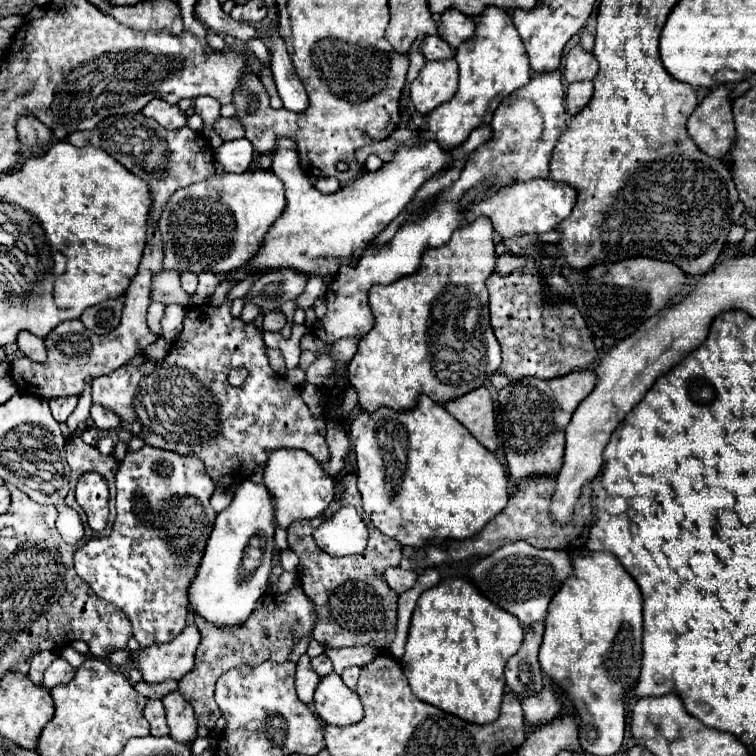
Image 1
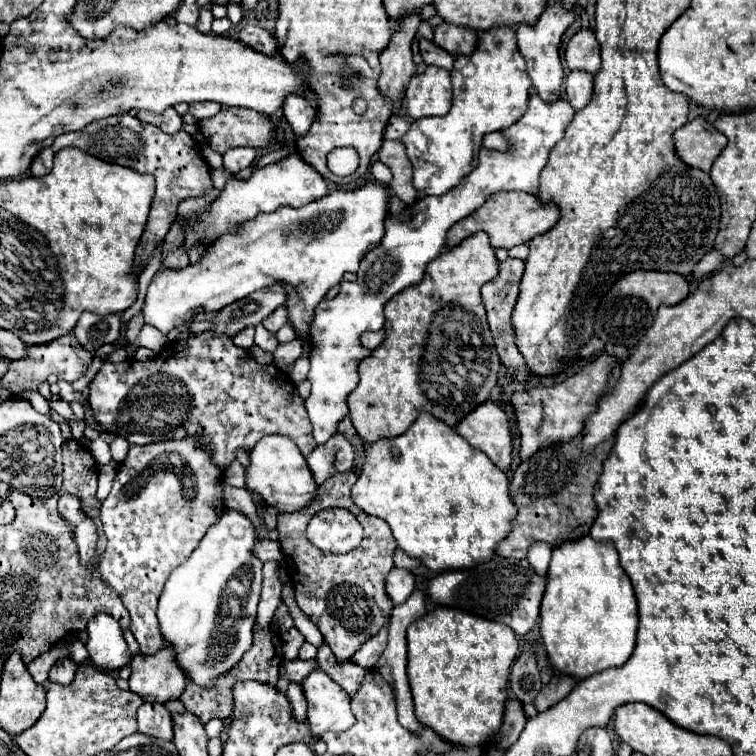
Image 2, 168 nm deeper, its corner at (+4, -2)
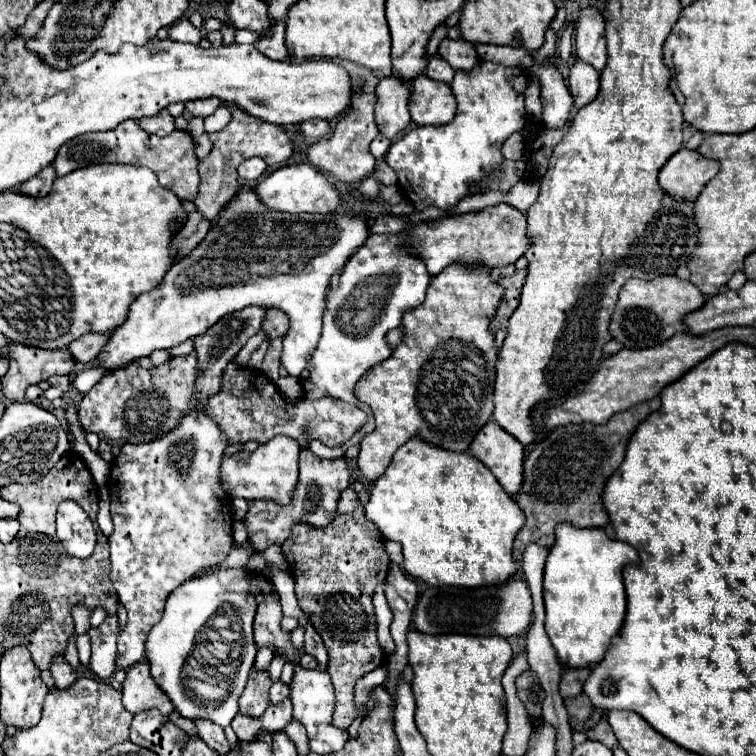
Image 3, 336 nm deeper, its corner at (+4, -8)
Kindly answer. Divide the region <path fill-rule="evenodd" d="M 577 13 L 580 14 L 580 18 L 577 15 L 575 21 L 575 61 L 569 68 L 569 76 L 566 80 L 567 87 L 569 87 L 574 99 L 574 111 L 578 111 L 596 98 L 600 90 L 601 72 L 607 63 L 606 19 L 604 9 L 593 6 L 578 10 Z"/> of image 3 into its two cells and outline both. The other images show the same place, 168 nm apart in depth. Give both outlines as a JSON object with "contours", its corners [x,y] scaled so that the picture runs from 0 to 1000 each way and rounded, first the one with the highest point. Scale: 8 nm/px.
{"contours":[[[[776,9],[765,13],[759,77],[783,85],[788,94],[796,95],[803,83],[802,25],[799,12]]],[[[761,78],[753,91],[749,110],[759,131],[758,144],[765,147],[775,138],[783,135],[791,126],[795,95],[788,94],[783,85],[763,78]]]]}

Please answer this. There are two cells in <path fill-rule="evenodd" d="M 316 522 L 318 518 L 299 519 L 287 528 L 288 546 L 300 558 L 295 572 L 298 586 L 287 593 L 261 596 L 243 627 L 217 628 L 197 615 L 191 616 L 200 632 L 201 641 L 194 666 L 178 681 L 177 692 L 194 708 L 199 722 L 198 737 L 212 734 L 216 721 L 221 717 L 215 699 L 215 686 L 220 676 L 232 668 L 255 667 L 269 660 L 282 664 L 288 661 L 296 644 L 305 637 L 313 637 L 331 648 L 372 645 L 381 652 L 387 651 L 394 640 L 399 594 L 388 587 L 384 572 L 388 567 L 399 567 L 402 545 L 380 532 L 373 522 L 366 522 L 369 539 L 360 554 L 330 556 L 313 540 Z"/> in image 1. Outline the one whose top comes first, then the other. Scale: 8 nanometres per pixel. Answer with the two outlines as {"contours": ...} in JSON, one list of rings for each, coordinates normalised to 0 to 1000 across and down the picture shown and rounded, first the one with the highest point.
{"contours":[[[[415,685],[415,688],[396,687],[382,693],[380,698],[381,722],[397,738],[397,746],[390,757],[393,767],[405,790],[414,798],[414,811],[417,811],[418,820],[414,825],[411,843],[421,847],[423,852],[438,854],[438,857],[492,853],[501,857],[504,862],[512,861],[524,839],[528,786],[513,776],[508,757],[513,750],[528,750],[532,738],[532,721],[526,714],[520,714],[503,704],[493,690],[484,690],[488,713],[484,725],[476,733],[460,737],[437,735],[426,729],[414,714],[413,706],[418,698],[418,690],[421,690],[421,685]]],[[[394,774],[380,784],[354,784],[345,788],[321,829],[282,829],[261,813],[254,813],[253,820],[265,836],[266,848],[257,881],[235,901],[234,915],[257,937],[263,955],[262,975],[267,975],[280,971],[286,954],[292,948],[292,939],[284,925],[284,907],[291,894],[307,884],[337,882],[356,873],[366,878],[381,874],[397,845],[411,843],[418,816],[414,798],[405,790],[398,774]]]]}

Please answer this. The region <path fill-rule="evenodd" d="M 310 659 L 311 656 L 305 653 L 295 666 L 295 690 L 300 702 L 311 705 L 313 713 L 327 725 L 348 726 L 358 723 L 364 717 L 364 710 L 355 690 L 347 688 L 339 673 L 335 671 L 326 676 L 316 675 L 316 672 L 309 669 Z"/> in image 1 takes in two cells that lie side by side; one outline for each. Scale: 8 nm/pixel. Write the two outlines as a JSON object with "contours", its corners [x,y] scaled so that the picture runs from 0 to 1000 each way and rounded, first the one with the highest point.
{"contours":[[[[403,864],[390,881],[390,913],[398,930],[413,934],[415,915],[425,894],[409,885],[410,872],[411,868]]],[[[448,890],[425,894],[415,915],[413,938],[433,959],[460,960],[481,948],[476,922],[459,910]]]]}

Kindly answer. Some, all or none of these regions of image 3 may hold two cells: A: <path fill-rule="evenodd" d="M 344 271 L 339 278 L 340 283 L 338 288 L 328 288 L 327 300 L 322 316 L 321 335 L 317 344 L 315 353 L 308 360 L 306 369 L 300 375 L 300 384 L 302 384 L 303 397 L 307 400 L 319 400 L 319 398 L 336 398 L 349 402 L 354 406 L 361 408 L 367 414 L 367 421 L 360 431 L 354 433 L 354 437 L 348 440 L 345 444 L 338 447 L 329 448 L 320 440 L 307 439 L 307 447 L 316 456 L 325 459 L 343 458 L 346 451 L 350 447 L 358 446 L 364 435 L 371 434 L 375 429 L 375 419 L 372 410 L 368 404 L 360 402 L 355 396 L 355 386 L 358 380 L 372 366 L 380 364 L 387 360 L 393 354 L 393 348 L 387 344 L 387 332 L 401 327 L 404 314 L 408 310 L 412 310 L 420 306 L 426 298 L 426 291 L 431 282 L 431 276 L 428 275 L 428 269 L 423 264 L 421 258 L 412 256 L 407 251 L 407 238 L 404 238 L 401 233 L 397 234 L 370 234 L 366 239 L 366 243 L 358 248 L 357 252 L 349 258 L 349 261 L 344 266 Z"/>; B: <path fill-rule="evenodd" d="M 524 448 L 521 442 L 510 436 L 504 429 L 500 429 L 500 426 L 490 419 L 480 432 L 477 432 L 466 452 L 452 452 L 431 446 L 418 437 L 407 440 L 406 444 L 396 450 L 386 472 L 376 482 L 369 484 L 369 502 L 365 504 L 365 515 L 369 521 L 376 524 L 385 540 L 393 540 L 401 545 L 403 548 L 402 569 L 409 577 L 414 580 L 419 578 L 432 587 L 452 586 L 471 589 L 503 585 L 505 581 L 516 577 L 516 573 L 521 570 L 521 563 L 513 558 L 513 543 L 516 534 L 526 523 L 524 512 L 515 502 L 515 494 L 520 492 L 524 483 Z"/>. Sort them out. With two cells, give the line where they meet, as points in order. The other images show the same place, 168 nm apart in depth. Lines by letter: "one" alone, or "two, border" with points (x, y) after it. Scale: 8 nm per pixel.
A: one
B: two, border (466, 451), (473, 455), (493, 475), (503, 489), (514, 497)

